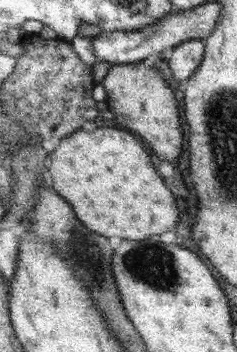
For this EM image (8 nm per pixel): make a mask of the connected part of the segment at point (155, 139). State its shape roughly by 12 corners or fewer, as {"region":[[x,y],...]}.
{"region":[[114,64],[101,84],[119,125],[177,163],[185,129],[158,68]]}

